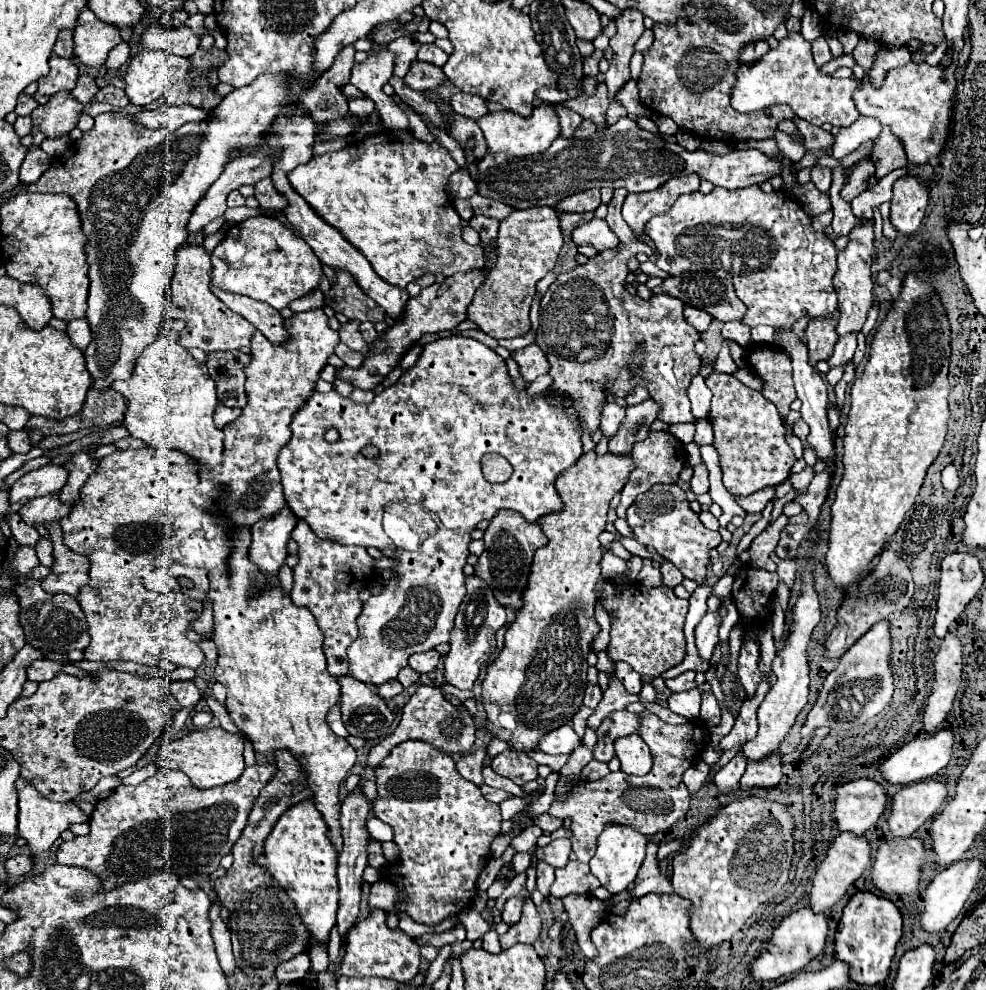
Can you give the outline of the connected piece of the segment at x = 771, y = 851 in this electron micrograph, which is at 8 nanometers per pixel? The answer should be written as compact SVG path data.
M744 798L720 808L716 818L698 826L696 834L686 844L686 850L672 858L670 882L678 896L688 898L692 902L690 930L692 930L692 940L700 948L710 950L730 940L736 932L742 930L742 926L756 912L756 908L766 900L770 900L786 884L790 860L794 856L792 832L794 832L794 820L784 804L766 802L762 798Z

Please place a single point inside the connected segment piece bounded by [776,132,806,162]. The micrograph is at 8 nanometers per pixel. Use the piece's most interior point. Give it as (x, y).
(794, 149)

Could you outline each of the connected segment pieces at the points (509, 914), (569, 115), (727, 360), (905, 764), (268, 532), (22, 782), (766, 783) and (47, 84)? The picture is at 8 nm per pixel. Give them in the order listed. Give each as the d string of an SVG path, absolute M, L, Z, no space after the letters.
M528 890L520 892L518 896L512 896L506 906L504 906L504 912L502 912L502 920L508 922L510 926L516 924L520 920L520 914L522 914L522 904L524 904L524 898L528 896Z
M558 104L556 106L556 112L558 112L558 116L560 116L560 134L564 136L564 138L572 138L574 136L574 130L582 124L582 116L580 114L576 114L574 110L570 110L570 108L566 108L566 106L562 106L562 104Z
M728 342L722 344L722 350L720 350L720 354L718 354L716 362L714 362L714 370L716 372L728 372L728 374L734 374L738 370L734 360L730 358L730 344Z
M940 730L930 738L918 736L910 740L878 766L882 778L900 786L932 778L950 762L952 742L954 738L950 730Z
M284 504L284 510L280 510L280 514L274 514L272 518L260 518L256 526L252 526L250 560L258 564L264 574L278 574L278 568L288 556L286 542L294 526L296 516L292 514L292 510L288 510L288 504Z
M26 778L16 780L16 790L18 790L18 832L28 842L34 856L48 850L50 844L54 844L58 840L58 836L64 830L68 830L72 824L90 820L74 802L60 802L58 804L58 802L52 802L52 800L40 796L38 790Z
M772 754L760 762L748 762L740 788L776 788L782 778L780 756Z
M56 54L50 56L50 72L38 80L38 92L52 96L56 92L72 90L78 80L78 64L74 60L60 58Z

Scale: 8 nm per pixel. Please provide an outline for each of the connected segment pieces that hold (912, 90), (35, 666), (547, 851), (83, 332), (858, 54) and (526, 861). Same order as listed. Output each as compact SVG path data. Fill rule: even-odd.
M956 60L948 68L908 62L906 66L892 68L882 86L870 84L870 78L864 76L856 88L854 102L862 116L872 116L884 126L890 126L890 130L904 142L904 150L912 164L926 164L928 158L938 156L948 142L952 96L956 92L954 70Z
M34 660L28 668L26 668L26 676L28 680L34 682L44 682L54 678L60 670L62 670L62 662L50 662L50 660Z
M561 838L552 840L548 846L538 848L536 858L538 860L546 860L554 866L554 868L562 868L569 862L569 855L571 851L571 842L569 839Z
M76 318L76 320L72 320L72 322L68 322L68 328L66 328L66 332L68 332L68 336L72 338L72 344L74 346L78 346L82 352L86 350L86 346L90 344L90 340L92 340L92 330L90 330L90 326L88 326L88 320L86 318Z
M860 38L860 42L858 42L856 50L852 52L852 56L868 72L874 58L876 58L876 54L878 54L878 50L880 50L880 42L876 42L874 38Z
M516 852L514 858L512 858L512 868L514 868L514 874L522 874L526 872L526 868L530 866L530 852Z

